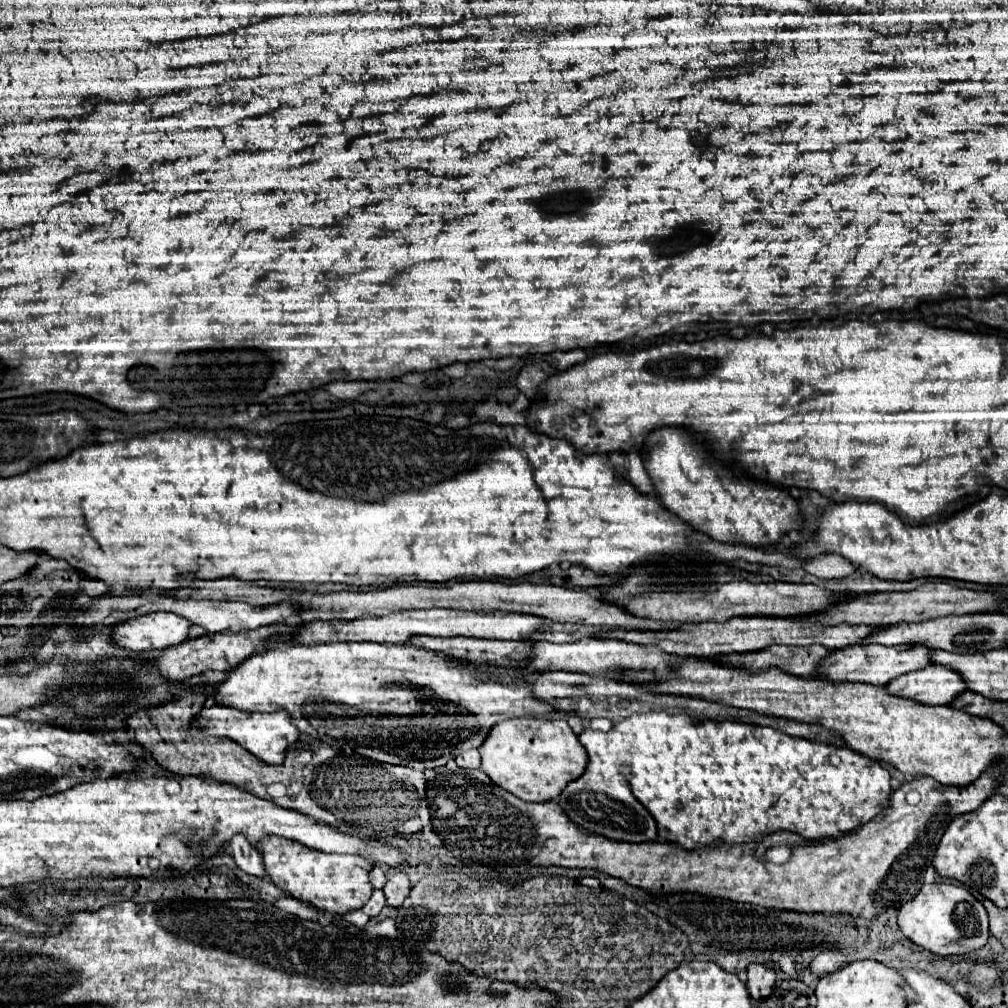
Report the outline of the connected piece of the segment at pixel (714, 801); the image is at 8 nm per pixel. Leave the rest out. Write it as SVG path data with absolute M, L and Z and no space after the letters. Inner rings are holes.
M649 711L633 713L609 733L585 729L579 741L589 753L589 765L577 781L563 789L557 803L579 827L615 839L621 833L657 833L659 827L659 837L683 849L709 847L717 841L727 845L761 841L775 831L793 831L807 841L819 841L859 829L889 805L893 793L889 771L853 749L795 739L777 729L747 723L693 721L687 715Z

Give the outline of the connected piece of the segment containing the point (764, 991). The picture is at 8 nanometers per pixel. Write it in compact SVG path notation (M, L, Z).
M751 965L747 971L747 989L749 995L755 1001L761 1001L761 997L769 997L773 993L775 985L775 971L767 969L765 965Z

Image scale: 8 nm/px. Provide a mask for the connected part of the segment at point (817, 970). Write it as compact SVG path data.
M829 949L829 951L819 953L819 955L811 961L809 969L811 969L811 973L813 973L815 977L823 977L825 973L837 971L843 963L845 963L845 955L843 955L839 949Z

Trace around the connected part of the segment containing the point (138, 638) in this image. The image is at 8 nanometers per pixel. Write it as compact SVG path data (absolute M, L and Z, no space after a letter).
M147 613L113 627L113 643L127 651L153 651L179 645L187 639L191 623L175 613Z

